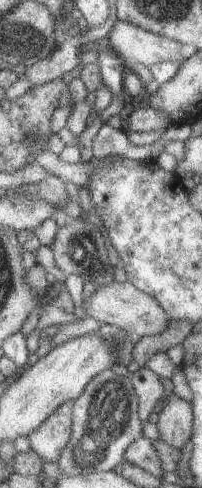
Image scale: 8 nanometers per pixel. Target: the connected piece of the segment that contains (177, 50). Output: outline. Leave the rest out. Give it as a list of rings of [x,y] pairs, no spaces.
[[[117,20],[107,37],[110,50],[114,50],[129,67],[149,67],[166,60],[181,63],[184,60],[182,43],[168,40],[132,23]]]

